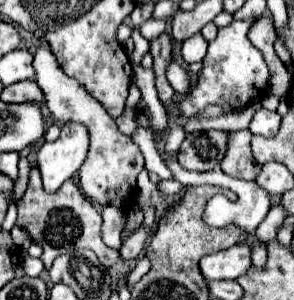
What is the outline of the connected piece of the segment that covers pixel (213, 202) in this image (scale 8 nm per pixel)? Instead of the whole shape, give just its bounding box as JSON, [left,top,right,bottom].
[201,168,271,234]

